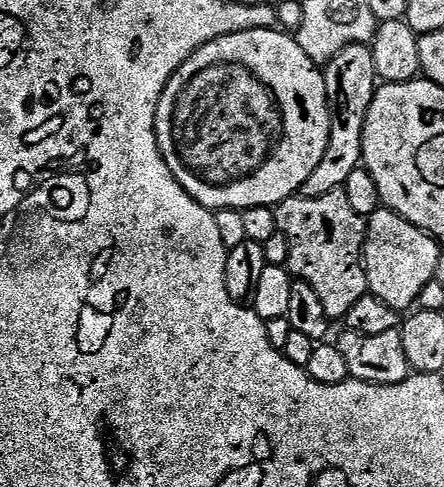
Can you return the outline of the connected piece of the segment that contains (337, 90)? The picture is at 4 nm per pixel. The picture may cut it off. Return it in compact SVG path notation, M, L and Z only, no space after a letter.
M354 43L328 60L323 69L326 97L330 107L329 145L325 157L304 183L301 193L317 197L342 188L353 169L362 164L364 119L377 90L377 76L370 44Z

